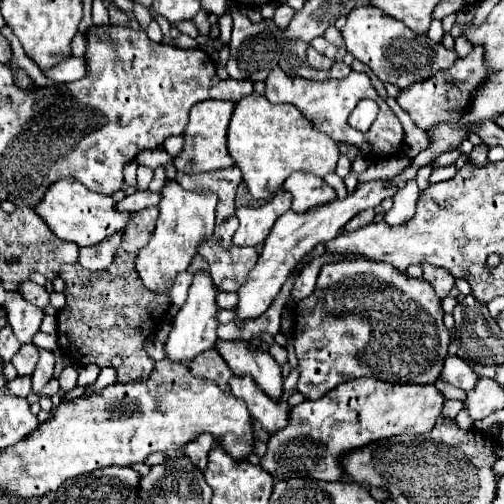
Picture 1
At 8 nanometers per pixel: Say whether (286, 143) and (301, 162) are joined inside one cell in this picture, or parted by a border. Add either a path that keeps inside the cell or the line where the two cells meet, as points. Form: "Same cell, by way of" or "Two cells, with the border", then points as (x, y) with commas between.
Same cell, by way of (290, 155)

